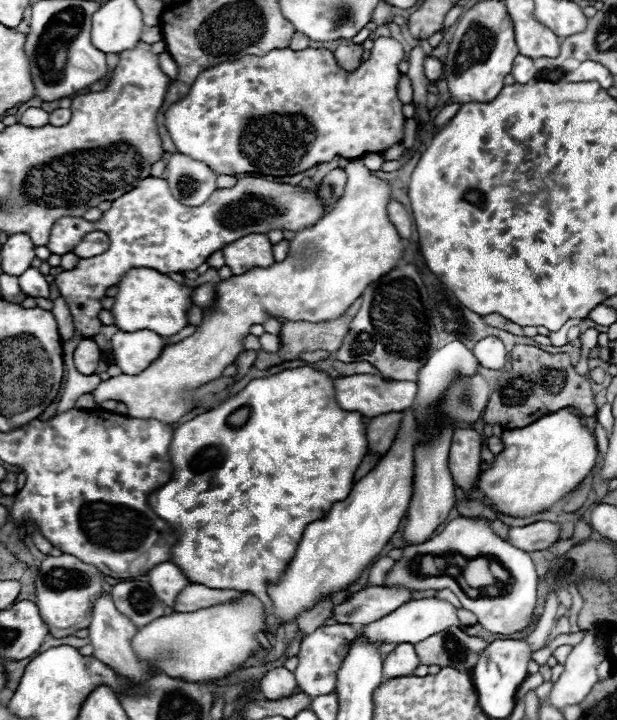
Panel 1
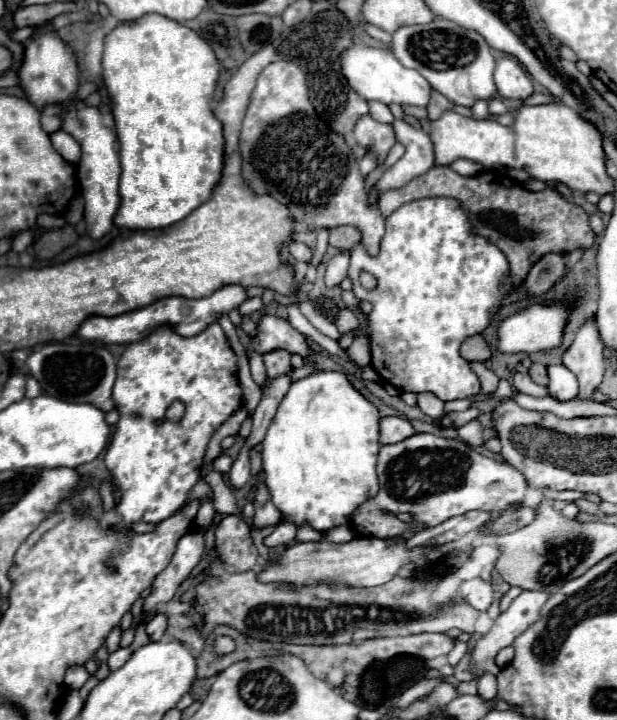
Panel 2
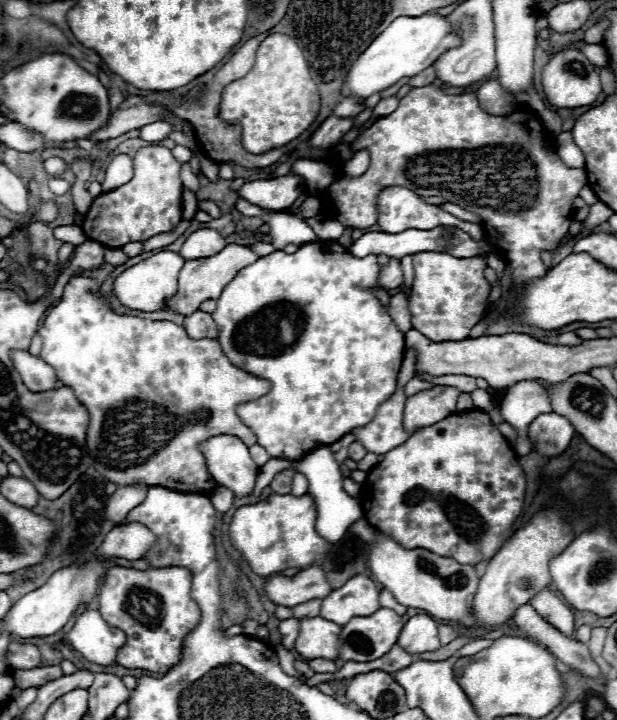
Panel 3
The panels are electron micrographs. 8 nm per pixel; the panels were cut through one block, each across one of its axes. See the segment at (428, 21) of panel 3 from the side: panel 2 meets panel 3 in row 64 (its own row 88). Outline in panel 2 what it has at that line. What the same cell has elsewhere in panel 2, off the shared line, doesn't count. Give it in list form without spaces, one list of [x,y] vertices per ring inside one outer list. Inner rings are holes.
[[[352,44],[340,56],[340,70],[342,76],[348,80],[348,86],[358,92],[364,100],[378,100],[382,104],[412,104],[412,106],[426,106],[430,100],[432,86],[422,78],[416,70],[404,68],[390,50],[372,48],[366,44]]]

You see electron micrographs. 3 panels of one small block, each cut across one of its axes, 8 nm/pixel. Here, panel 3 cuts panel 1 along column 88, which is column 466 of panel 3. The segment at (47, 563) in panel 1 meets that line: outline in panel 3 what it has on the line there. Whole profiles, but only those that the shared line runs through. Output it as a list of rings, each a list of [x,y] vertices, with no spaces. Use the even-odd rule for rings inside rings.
[[[380,530],[376,532],[374,544],[368,546],[368,568],[376,580],[392,592],[392,596],[408,606],[422,608],[430,616],[440,620],[460,620],[462,624],[472,624],[472,598],[476,594],[478,576],[474,566],[458,564],[452,558],[436,556],[428,550],[414,548],[406,550]]]

